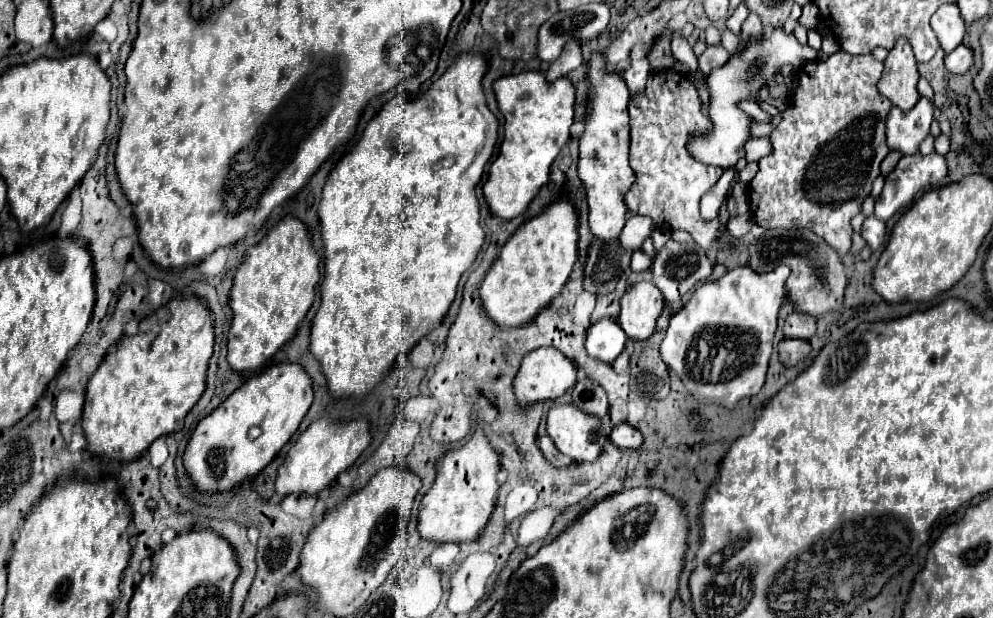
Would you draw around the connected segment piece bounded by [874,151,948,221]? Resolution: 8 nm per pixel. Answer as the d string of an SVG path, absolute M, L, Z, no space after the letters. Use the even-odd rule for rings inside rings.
M932 151L930 155L904 155L898 165L894 167L894 171L886 177L886 183L882 187L882 193L876 199L876 207L874 207L874 215L882 221L888 221L892 215L896 215L898 211L910 207L916 199L916 195L920 191L924 191L924 187L928 185L936 185L944 175L948 173L948 165L944 155L938 155L936 151Z

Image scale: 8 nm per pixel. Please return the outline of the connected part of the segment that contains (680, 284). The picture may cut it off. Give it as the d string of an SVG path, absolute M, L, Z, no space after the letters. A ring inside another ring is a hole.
M670 239L662 251L656 253L652 265L652 281L664 293L668 303L680 301L690 289L712 273L712 263L696 241L676 243Z

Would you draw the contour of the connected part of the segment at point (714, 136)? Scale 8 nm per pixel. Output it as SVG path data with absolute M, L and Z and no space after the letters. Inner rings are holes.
M772 33L770 39L756 37L744 43L744 47L730 55L728 63L722 67L714 67L706 75L706 89L710 93L710 105L708 115L712 129L706 133L692 135L688 141L690 153L700 159L702 163L712 163L720 167L734 167L736 161L744 155L744 143L750 137L754 119L746 111L740 109L740 103L746 99L758 99L760 87L770 85L774 77L780 73L780 69L788 63L794 63L794 59L802 59L802 63L812 61L818 57L818 51L814 51L808 45L802 45L794 33Z

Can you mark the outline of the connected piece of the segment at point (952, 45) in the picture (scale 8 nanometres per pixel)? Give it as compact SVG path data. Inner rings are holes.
M944 3L938 7L938 11L932 15L932 29L938 37L940 47L950 53L962 43L962 37L966 33L966 25L962 23L962 15L958 11L956 3Z

